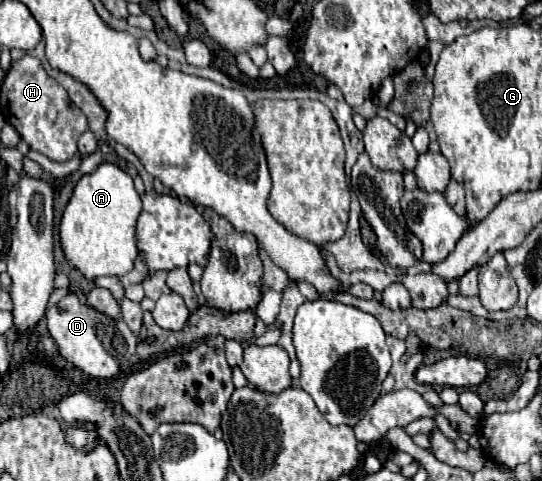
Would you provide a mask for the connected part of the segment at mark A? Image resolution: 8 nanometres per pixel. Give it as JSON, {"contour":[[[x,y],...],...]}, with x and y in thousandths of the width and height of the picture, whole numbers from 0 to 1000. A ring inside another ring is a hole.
{"contour":[[[185,341],[170,362],[155,362],[137,387],[133,412],[111,457],[111,511],[122,545],[159,582],[181,574],[229,574],[255,536],[251,457],[262,420],[244,370],[210,341]]]}

